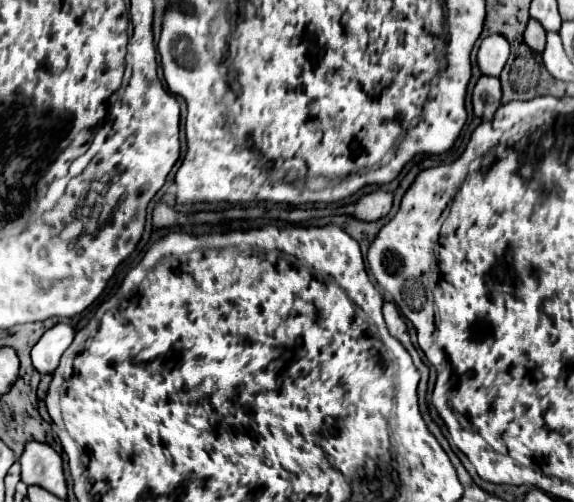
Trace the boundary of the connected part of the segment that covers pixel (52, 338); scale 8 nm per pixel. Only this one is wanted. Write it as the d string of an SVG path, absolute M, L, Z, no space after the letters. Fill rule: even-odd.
M57 323L49 331L45 331L45 335L39 339L39 343L31 351L35 369L41 375L53 373L59 365L63 351L73 343L73 339L75 339L75 329L67 323Z

